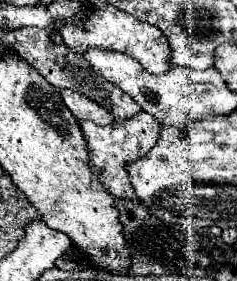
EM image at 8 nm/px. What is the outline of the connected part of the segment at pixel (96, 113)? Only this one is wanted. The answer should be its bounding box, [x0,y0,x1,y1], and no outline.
[62,90,114,126]

